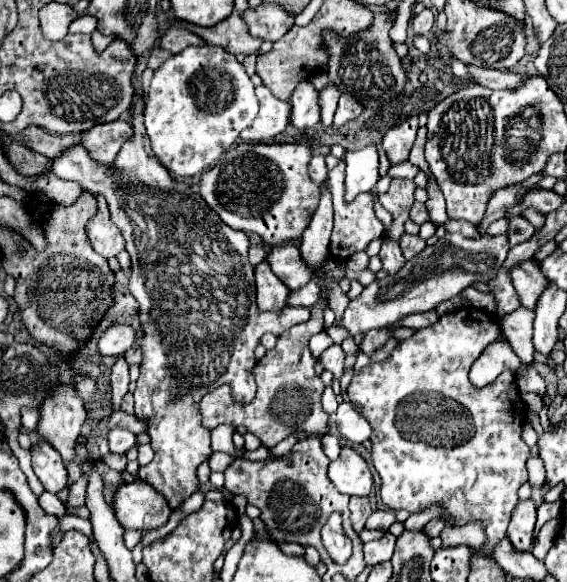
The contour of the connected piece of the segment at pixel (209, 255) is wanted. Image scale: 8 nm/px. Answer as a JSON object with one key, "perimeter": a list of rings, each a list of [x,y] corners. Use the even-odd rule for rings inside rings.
{"perimeter":[[[134,87],[134,101],[132,101],[132,107],[130,107],[134,135],[122,145],[122,149],[120,149],[120,153],[116,155],[116,159],[114,159],[110,165],[98,165],[98,163],[94,163],[94,161],[90,159],[90,155],[86,155],[84,149],[72,147],[72,149],[64,151],[60,157],[56,157],[56,159],[52,161],[52,173],[54,173],[56,177],[60,177],[60,179],[68,179],[68,181],[80,183],[82,189],[86,189],[86,191],[104,195],[106,201],[108,201],[110,213],[112,213],[110,217],[112,217],[112,221],[120,227],[120,231],[122,231],[122,235],[124,235],[124,239],[126,239],[126,251],[128,251],[130,257],[132,257],[132,287],[130,287],[130,291],[132,291],[132,295],[136,297],[136,301],[140,303],[140,327],[142,327],[142,335],[144,335],[144,337],[140,339],[142,353],[144,353],[144,361],[142,361],[142,365],[140,365],[140,377],[138,377],[138,385],[136,385],[136,391],[134,391],[134,399],[136,399],[136,417],[148,421],[146,433],[150,435],[150,445],[152,445],[152,449],[154,449],[154,459],[152,459],[146,467],[140,467],[138,479],[144,481],[144,483],[148,483],[150,487],[154,487],[160,495],[164,495],[164,499],[168,501],[168,505],[170,505],[172,509],[178,509],[194,491],[198,491],[200,481],[198,481],[198,477],[196,477],[196,467],[212,455],[210,437],[208,437],[210,431],[202,425],[202,413],[200,413],[200,409],[198,409],[200,399],[202,399],[208,391],[214,391],[218,385],[224,385],[224,383],[230,383],[232,393],[234,393],[236,399],[240,399],[240,401],[252,399],[254,393],[256,393],[256,383],[254,383],[254,379],[252,379],[252,369],[254,369],[254,365],[256,365],[254,349],[256,349],[256,345],[260,343],[260,337],[262,337],[264,333],[268,333],[268,331],[272,331],[272,333],[284,333],[284,331],[290,329],[292,325],[306,321],[306,319],[310,317],[310,311],[308,311],[308,307],[284,307],[284,311],[268,311],[268,313],[258,311],[258,305],[256,305],[256,291],[254,291],[254,283],[252,283],[252,281],[254,281],[254,267],[252,267],[250,261],[248,261],[248,247],[250,247],[248,235],[246,235],[244,231],[234,231],[234,229],[230,229],[230,227],[228,227],[226,223],[222,223],[222,219],[206,205],[206,201],[200,197],[200,193],[198,193],[194,187],[190,187],[190,185],[186,185],[186,183],[182,183],[182,181],[176,181],[176,179],[172,179],[172,177],[168,175],[168,171],[164,169],[164,165],[156,159],[156,155],[154,155],[152,149],[150,149],[148,135],[146,135],[146,131],[144,131],[142,113],[144,113],[142,91],[140,91],[138,87]],[[166,337],[172,337],[170,343],[176,343],[176,345],[182,343],[182,351],[186,351],[186,369],[180,371],[180,373],[182,373],[182,379],[180,379],[180,381],[176,379],[176,383],[178,383],[176,389],[172,387],[172,381],[174,381],[174,375],[176,375],[176,373],[174,373],[176,359],[174,359],[174,353],[170,351],[170,345],[166,345]]]}

